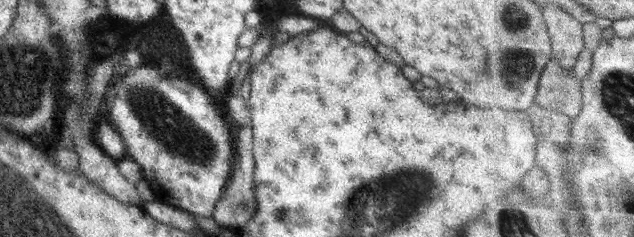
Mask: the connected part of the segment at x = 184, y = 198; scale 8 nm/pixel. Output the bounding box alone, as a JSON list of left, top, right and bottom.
[105,64,232,218]

